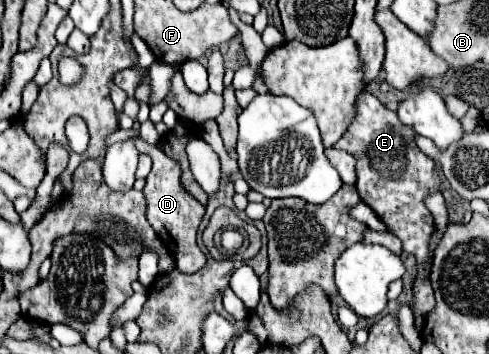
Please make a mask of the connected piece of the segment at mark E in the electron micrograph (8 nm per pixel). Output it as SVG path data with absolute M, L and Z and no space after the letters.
M363 92L357 100L357 116L345 130L345 134L337 140L335 148L347 150L357 158L357 194L359 198L371 206L371 210L393 230L393 234L403 242L403 250L413 254L419 264L417 278L413 282L413 316L415 328L421 330L427 314L435 306L433 288L429 272L425 272L425 262L431 260L429 238L435 232L435 222L431 212L425 208L425 194L439 190L439 174L435 162L429 160L413 142L415 132L403 126L395 112L387 110L373 94Z

